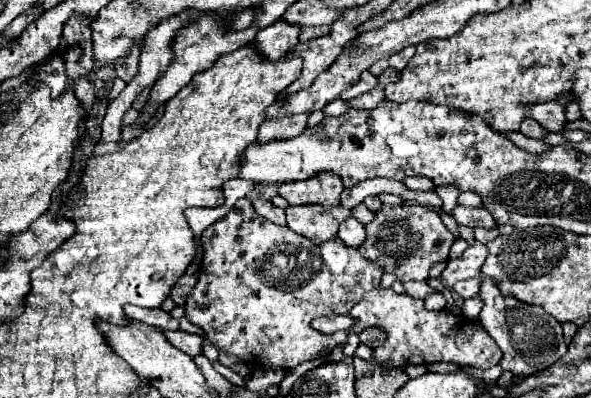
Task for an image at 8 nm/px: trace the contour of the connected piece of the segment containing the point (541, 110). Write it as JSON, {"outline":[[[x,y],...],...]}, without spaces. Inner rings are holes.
{"outline":[[[556,101],[550,103],[536,103],[534,107],[526,107],[530,109],[532,119],[536,119],[542,127],[546,127],[548,131],[562,131],[566,117],[564,117],[564,107],[558,105]]]}

